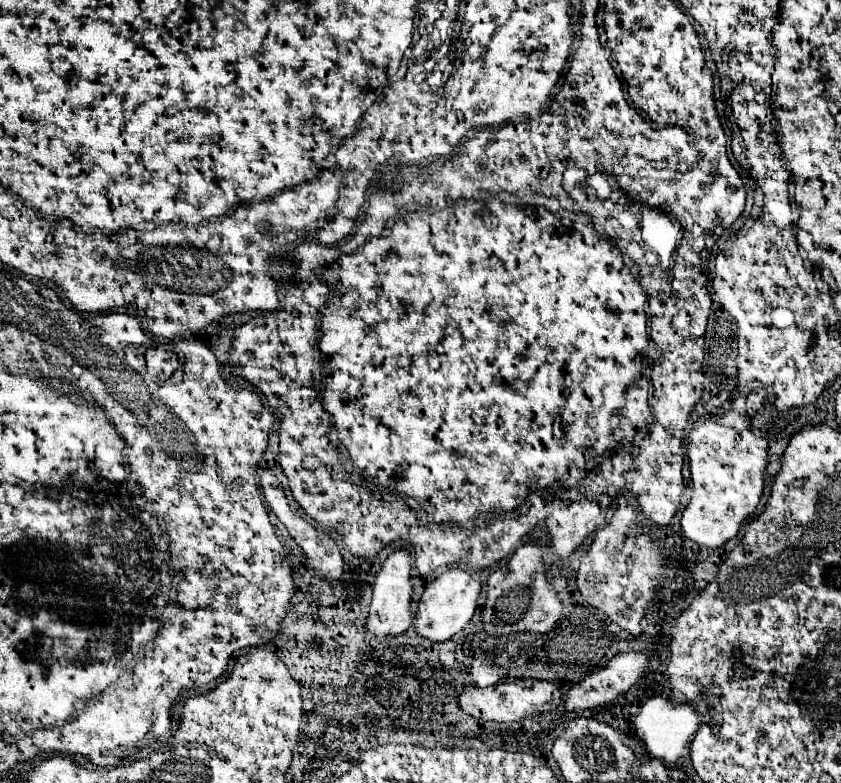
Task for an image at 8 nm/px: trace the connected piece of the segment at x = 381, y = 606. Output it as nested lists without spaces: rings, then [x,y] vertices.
[[[396,550],[388,556],[382,570],[374,580],[374,594],[370,602],[370,612],[364,622],[364,632],[376,640],[384,640],[386,636],[400,636],[412,626],[412,584],[410,584],[410,552]]]

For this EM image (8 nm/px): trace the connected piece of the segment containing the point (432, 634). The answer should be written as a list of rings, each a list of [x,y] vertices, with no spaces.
[[[456,568],[446,570],[444,574],[440,574],[434,582],[430,582],[426,586],[424,594],[420,596],[418,612],[414,616],[416,634],[422,636],[422,638],[426,638],[426,640],[430,640],[432,644],[450,640],[474,616],[480,590],[482,590],[482,582],[480,582],[480,578],[476,574],[468,574],[468,572],[456,570]]]

